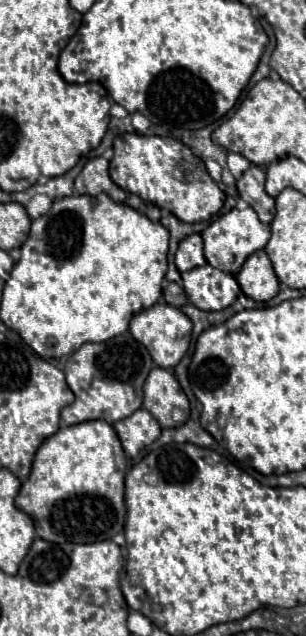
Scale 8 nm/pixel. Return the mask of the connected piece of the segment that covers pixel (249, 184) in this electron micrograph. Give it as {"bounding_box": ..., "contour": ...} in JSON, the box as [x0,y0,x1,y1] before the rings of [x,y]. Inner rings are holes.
{"bounding_box":[237,165,275,223],"contour":[[[251,165],[241,179],[237,179],[239,195],[249,203],[259,215],[261,223],[271,223],[275,215],[275,199],[265,193],[265,171],[257,165]]]}

